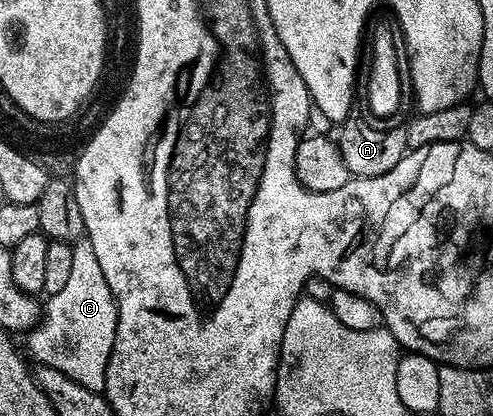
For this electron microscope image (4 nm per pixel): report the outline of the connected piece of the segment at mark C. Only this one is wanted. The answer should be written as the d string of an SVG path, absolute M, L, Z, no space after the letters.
M80 238L73 244L73 267L69 273L66 285L57 294L47 296L45 307L42 309L39 323L26 333L26 351L31 351L30 359L36 365L44 364L53 370L61 370L73 382L81 382L94 392L103 392L105 386L105 370L109 366L109 354L113 350L113 342L117 334L117 318L119 306L115 303L113 294L109 290L109 282L105 282L105 274L101 274L101 266L97 262L97 254L93 254L93 246L87 239Z

